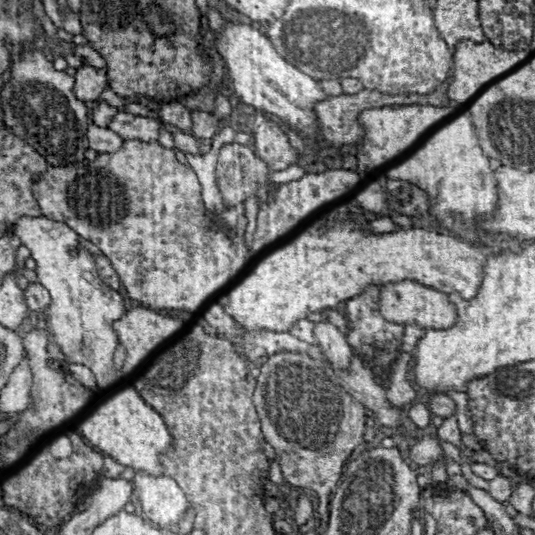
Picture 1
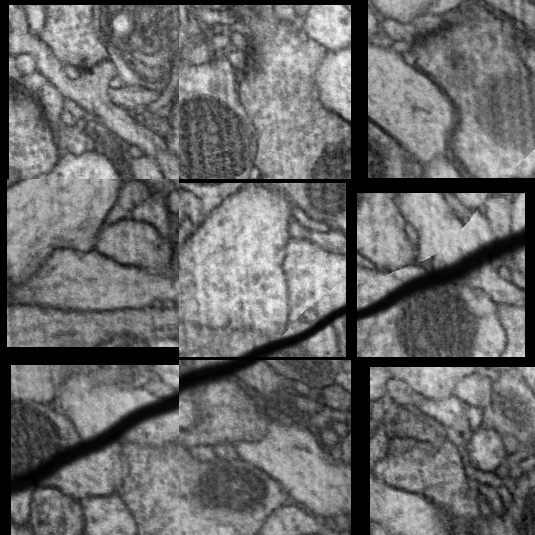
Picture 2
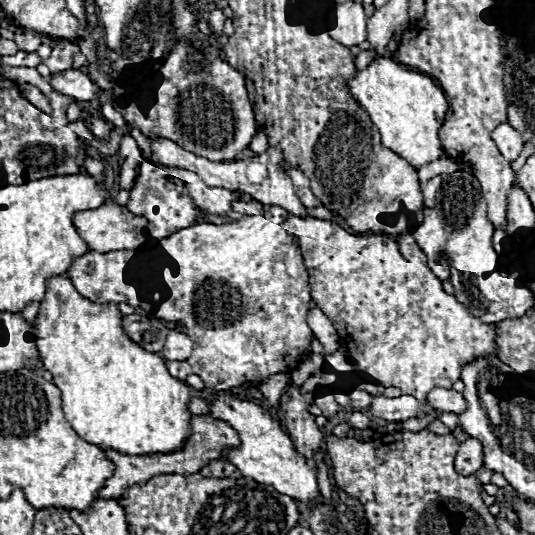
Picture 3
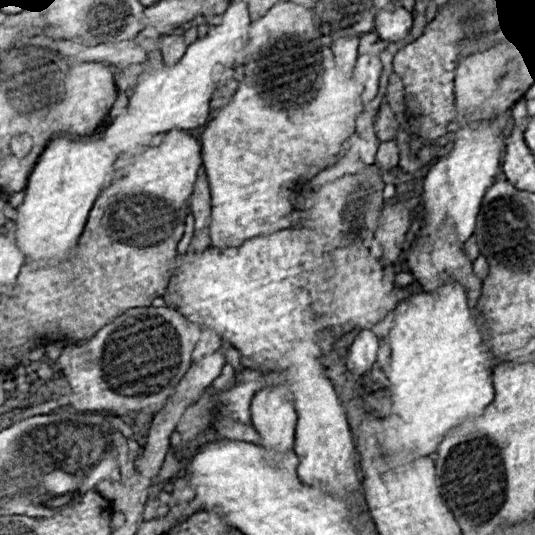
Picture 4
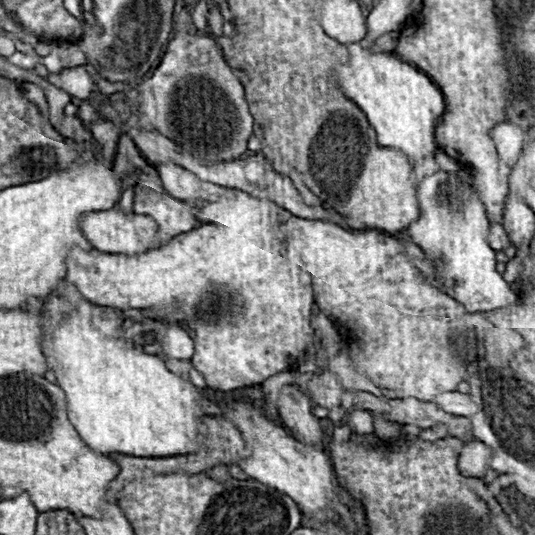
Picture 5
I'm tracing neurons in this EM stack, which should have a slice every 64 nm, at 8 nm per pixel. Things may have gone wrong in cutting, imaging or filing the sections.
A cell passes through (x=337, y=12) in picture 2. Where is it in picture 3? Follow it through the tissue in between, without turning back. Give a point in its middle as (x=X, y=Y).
(x=348, y=22)

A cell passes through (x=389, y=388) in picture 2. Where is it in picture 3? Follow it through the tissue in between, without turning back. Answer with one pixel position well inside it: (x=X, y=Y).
(x=358, y=399)

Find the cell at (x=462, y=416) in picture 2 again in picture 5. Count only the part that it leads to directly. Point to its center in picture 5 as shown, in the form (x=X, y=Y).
(x=409, y=412)

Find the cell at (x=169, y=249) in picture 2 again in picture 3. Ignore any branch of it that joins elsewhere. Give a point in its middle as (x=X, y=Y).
(x=111, y=227)

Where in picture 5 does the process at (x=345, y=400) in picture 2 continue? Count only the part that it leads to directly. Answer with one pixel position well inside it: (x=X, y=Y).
(x=360, y=423)

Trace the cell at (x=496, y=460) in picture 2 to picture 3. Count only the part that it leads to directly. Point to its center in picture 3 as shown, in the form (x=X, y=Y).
(x=469, y=459)

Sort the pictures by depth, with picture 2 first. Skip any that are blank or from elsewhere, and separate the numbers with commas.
2, 4, 1, 5, 3

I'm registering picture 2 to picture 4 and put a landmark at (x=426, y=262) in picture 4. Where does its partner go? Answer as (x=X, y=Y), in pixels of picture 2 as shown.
(x=220, y=398)

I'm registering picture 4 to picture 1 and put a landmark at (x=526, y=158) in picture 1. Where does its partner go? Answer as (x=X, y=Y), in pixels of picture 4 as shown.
(x=448, y=487)

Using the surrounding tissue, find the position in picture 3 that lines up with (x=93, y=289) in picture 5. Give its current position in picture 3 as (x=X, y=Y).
(x=90, y=288)

